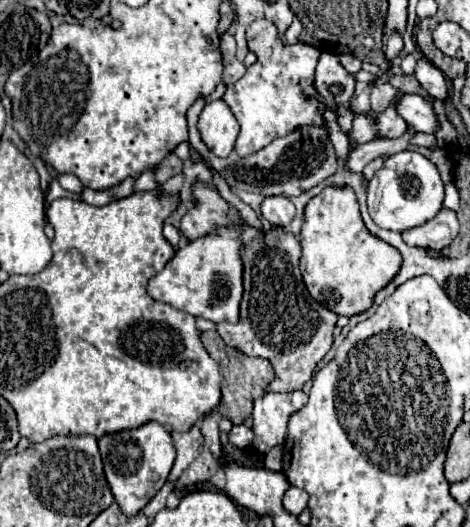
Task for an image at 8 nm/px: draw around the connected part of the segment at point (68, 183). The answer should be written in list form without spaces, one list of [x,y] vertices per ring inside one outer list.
[[[60,174],[58,176],[58,182],[68,192],[74,192],[74,194],[80,194],[82,192],[82,184],[80,184],[80,180],[74,174]]]

